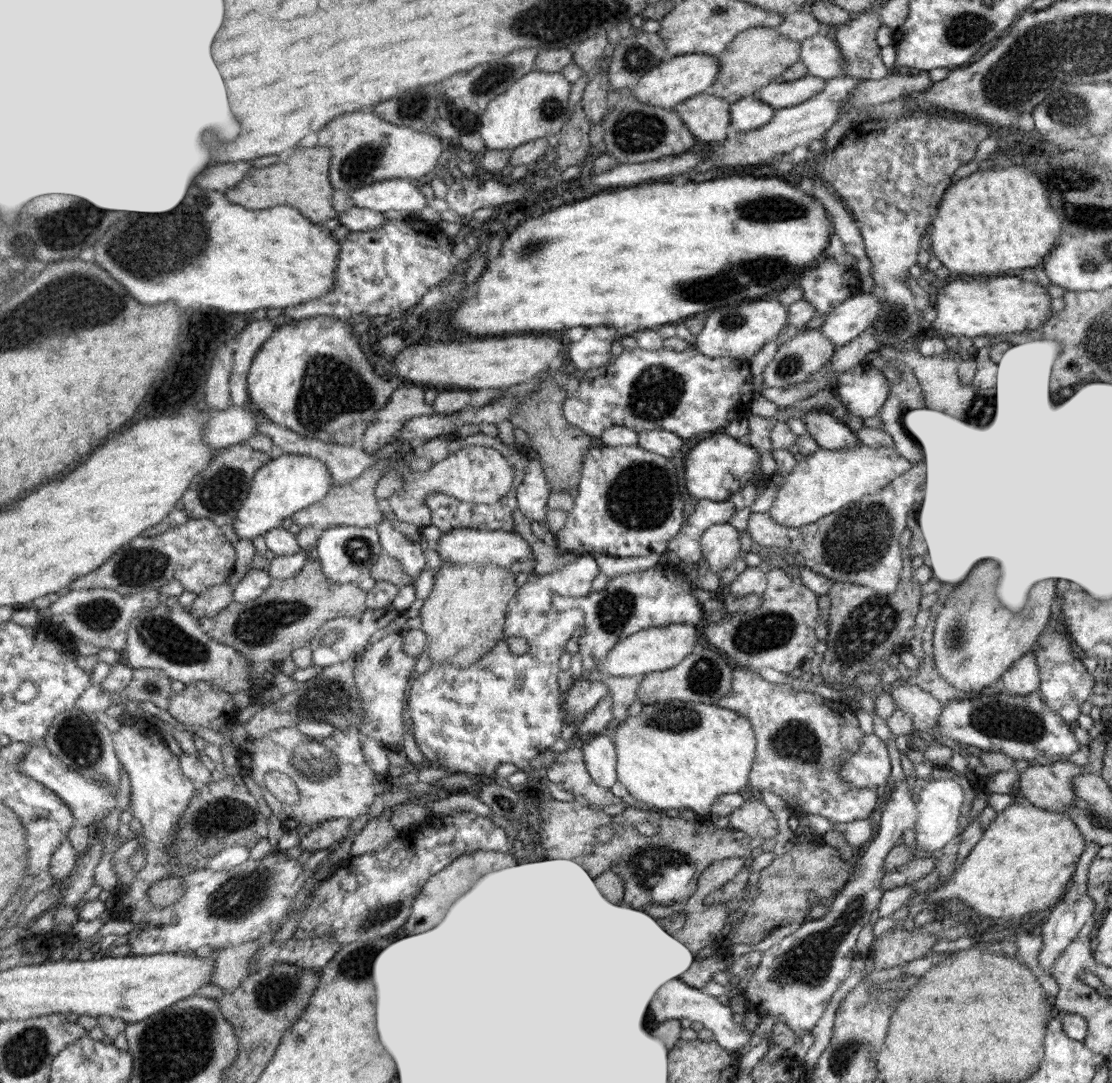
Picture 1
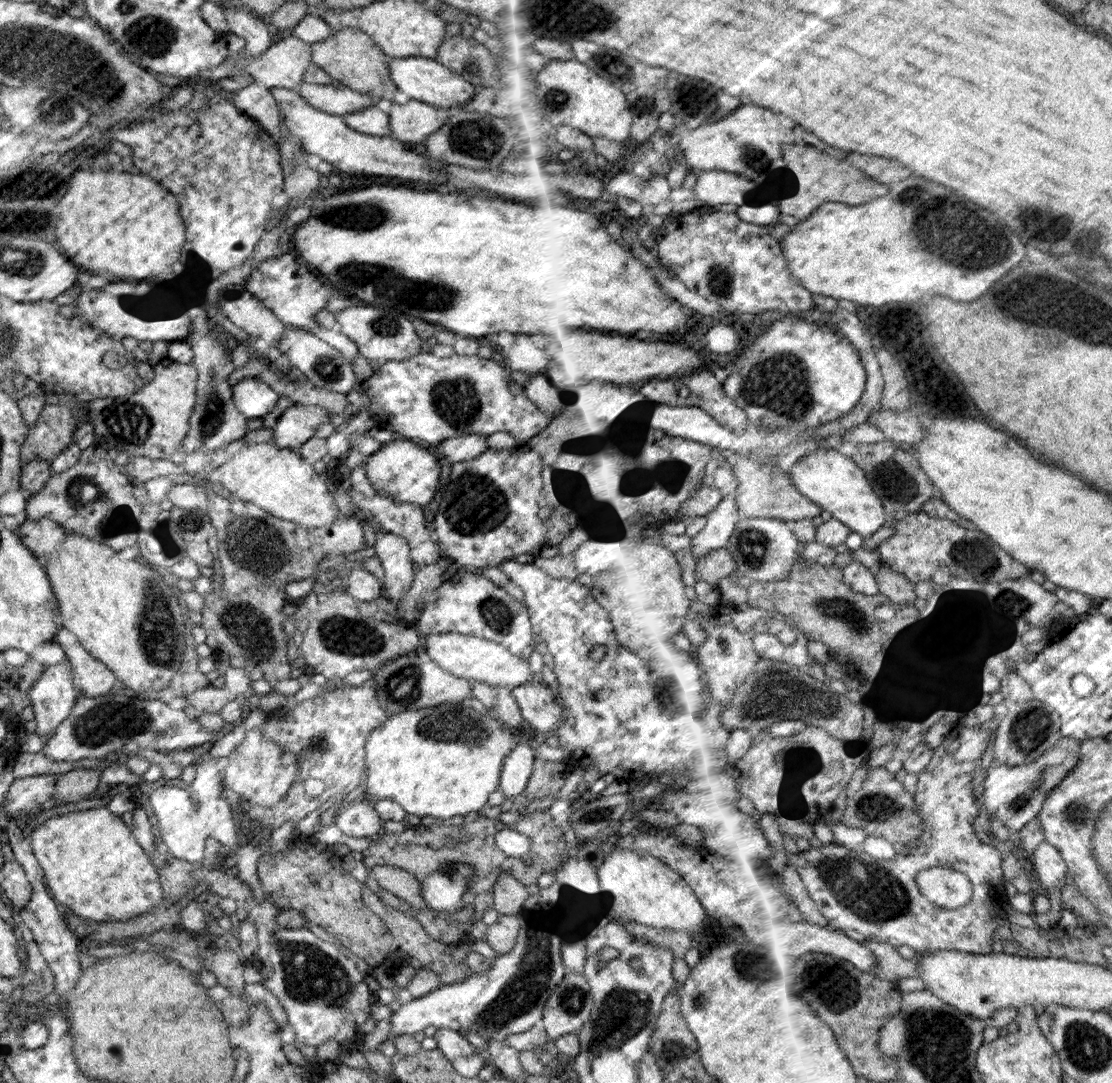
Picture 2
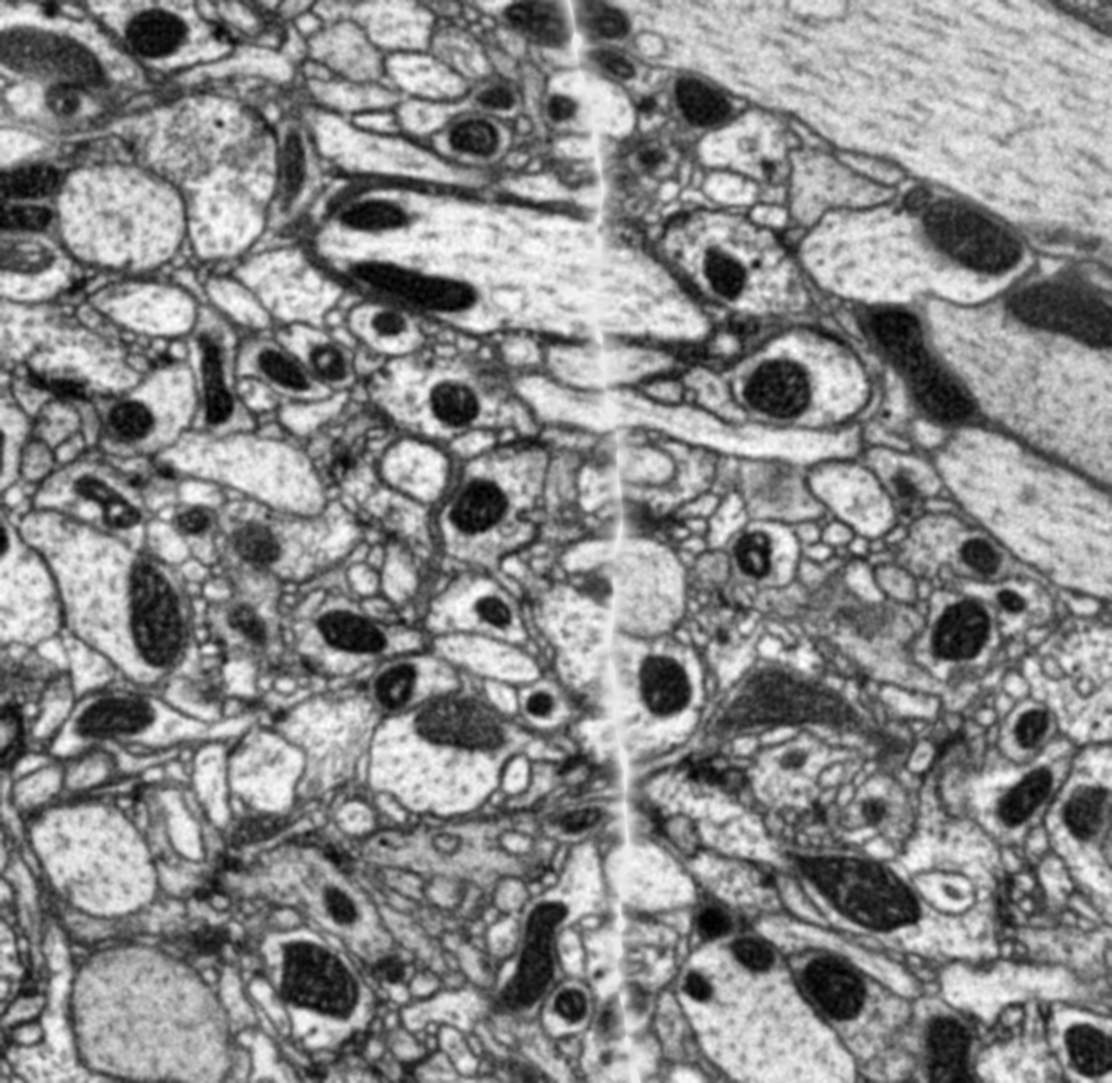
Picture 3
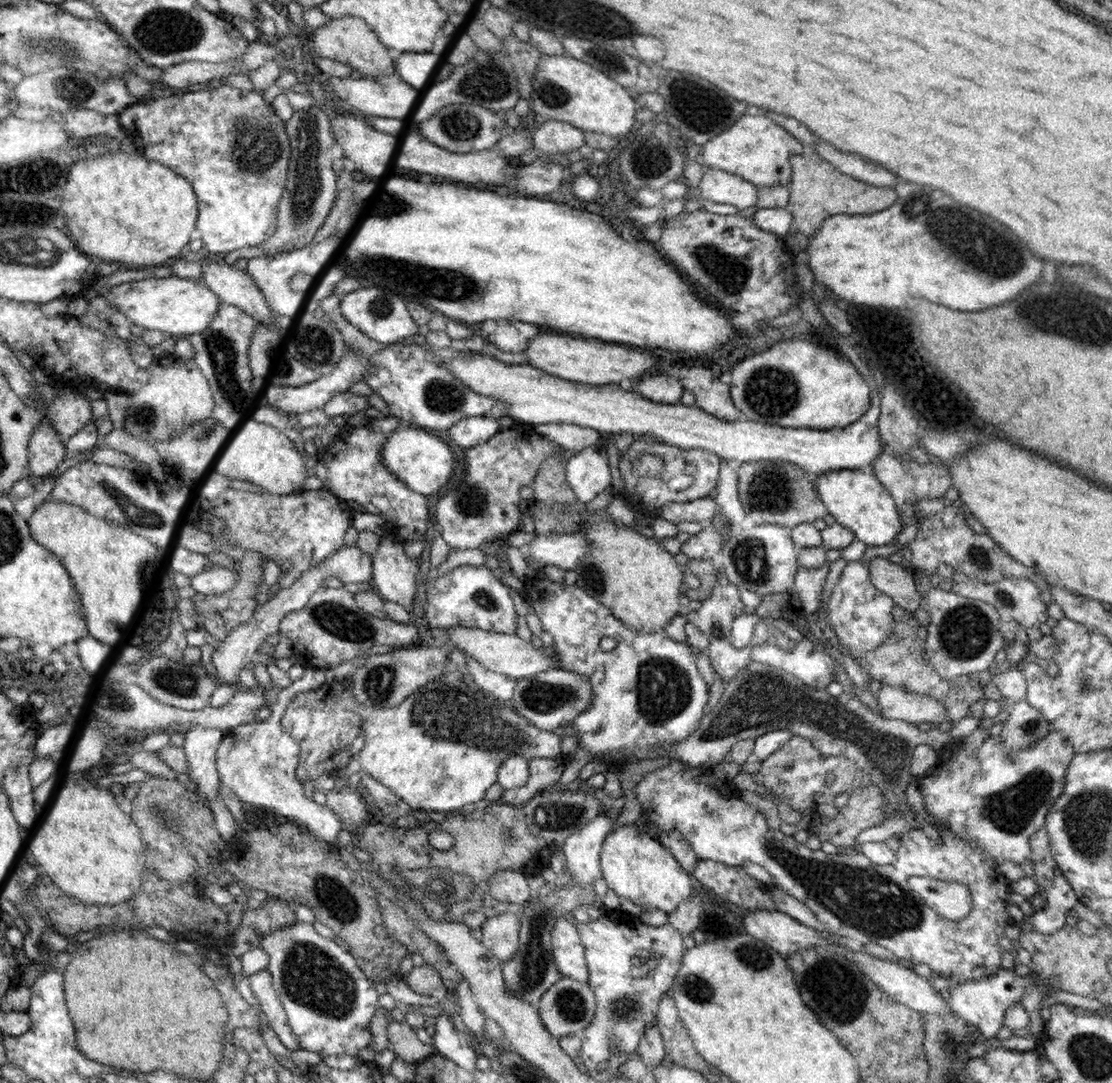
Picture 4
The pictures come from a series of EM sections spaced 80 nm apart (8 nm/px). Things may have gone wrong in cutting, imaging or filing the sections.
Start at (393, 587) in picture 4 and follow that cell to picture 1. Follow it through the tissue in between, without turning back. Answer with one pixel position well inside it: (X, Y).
(720, 545)

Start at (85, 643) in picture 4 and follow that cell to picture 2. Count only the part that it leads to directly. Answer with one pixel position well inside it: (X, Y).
(93, 679)

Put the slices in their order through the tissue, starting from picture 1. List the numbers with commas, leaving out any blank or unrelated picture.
1, 2, 3, 4

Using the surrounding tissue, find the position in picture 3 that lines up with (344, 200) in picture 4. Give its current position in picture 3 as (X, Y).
(329, 197)

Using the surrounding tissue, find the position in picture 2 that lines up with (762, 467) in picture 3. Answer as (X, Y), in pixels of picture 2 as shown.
(760, 465)

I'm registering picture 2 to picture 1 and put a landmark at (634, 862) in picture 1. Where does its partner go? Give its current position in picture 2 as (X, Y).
(479, 869)

